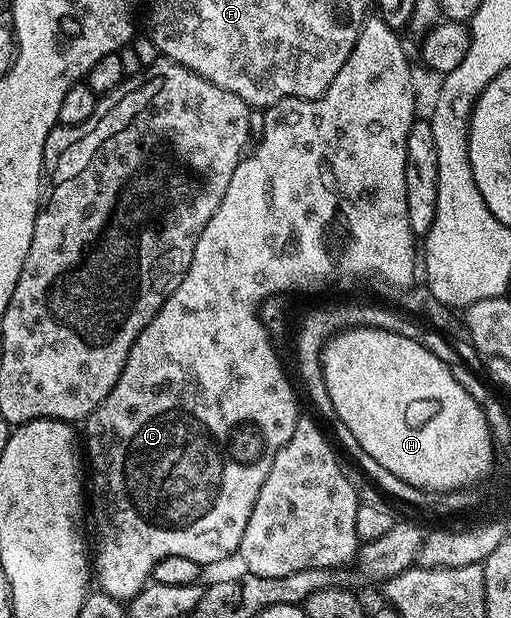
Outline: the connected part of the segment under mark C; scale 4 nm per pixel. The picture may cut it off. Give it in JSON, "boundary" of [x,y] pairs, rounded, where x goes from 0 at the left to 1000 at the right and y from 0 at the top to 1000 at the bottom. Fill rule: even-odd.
{"boundary":[[[738,26],[720,28],[675,104],[667,104],[667,117],[652,123],[632,154],[624,159],[552,159],[536,172],[521,173],[515,225],[499,244],[493,241],[468,257],[456,291],[448,291],[448,304],[440,304],[440,317],[432,317],[432,330],[425,330],[425,343],[409,350],[409,362],[401,362],[386,388],[386,401],[378,401],[378,421],[354,460],[346,460],[307,511],[299,511],[276,544],[268,544],[245,583],[245,595],[229,621],[221,621],[213,641],[205,641],[205,647],[198,647],[192,660],[166,678],[166,735],[178,739],[174,793],[186,798],[174,806],[174,832],[186,837],[186,883],[194,888],[182,896],[182,935],[188,943],[194,940],[192,953],[200,960],[235,971],[268,966],[280,950],[290,947],[303,914],[323,906],[323,900],[362,900],[368,906],[403,913],[436,909],[466,892],[479,848],[487,848],[487,828],[495,828],[495,816],[503,816],[503,796],[511,783],[519,783],[519,770],[526,770],[526,757],[534,757],[542,731],[550,731],[554,720],[569,710],[573,693],[589,675],[585,657],[577,652],[577,631],[507,515],[507,495],[523,481],[569,469],[632,469],[638,463],[656,463],[685,450],[751,450],[761,461],[783,466],[802,464],[814,455],[816,380],[800,369],[800,350],[793,337],[793,272],[796,222],[800,207],[816,194],[816,184],[804,107],[796,102],[796,87],[789,83],[789,68],[781,60],[775,49],[761,45],[761,39]]]}

